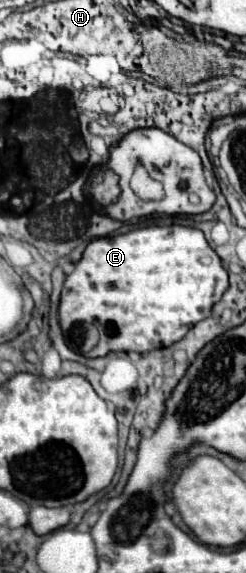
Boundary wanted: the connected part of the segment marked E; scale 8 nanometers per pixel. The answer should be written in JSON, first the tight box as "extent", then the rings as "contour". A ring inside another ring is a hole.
{"extent":[59,225,227,357],"contour":[[[185,225],[133,229],[123,235],[95,239],[87,245],[81,261],[75,265],[75,271],[65,279],[59,307],[61,329],[67,335],[71,349],[83,353],[85,357],[103,357],[113,351],[145,353],[169,347],[175,341],[183,339],[193,325],[211,315],[213,305],[221,299],[221,295],[227,289],[227,269],[223,267],[221,257],[205,239],[203,231]],[[89,325],[99,329],[99,339],[93,347],[85,341],[85,329]],[[107,325],[113,325],[113,335],[107,335],[103,331],[103,327]]]}

